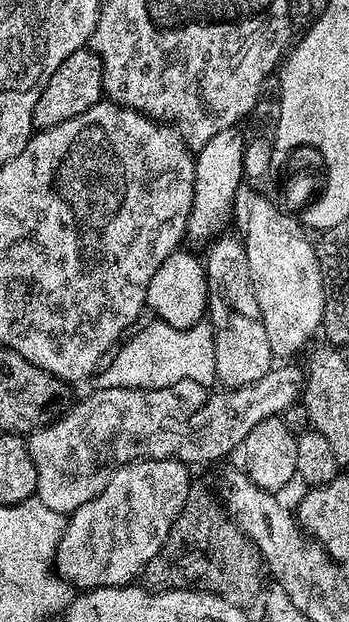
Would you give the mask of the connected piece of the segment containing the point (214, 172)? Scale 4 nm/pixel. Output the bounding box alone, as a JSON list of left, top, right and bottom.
[186,128,244,242]

